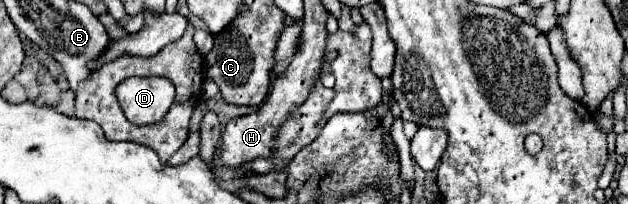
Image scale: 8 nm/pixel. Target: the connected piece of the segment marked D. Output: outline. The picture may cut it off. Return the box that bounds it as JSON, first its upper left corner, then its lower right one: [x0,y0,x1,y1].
[115,78,175,124]

